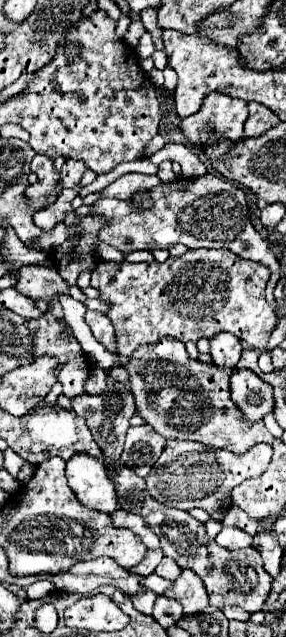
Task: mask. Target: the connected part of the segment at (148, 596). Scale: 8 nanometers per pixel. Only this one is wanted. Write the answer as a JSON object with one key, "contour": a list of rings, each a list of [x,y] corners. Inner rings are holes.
{"contour":[[[144,591],[142,595],[138,595],[138,597],[132,597],[132,603],[134,603],[134,607],[138,609],[138,611],[142,611],[144,615],[150,615],[152,613],[152,607],[154,607],[154,603],[156,603],[156,593],[154,591]]]}

